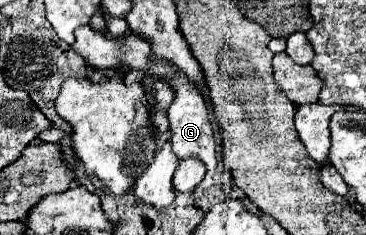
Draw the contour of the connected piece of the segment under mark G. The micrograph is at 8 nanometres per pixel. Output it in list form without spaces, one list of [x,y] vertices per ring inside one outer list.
[[[176,86],[174,90],[174,100],[166,112],[168,122],[170,122],[170,144],[172,144],[172,152],[180,158],[198,158],[200,162],[204,162],[206,166],[206,176],[200,182],[200,186],[194,190],[194,198],[200,200],[208,188],[214,186],[214,172],[216,172],[216,138],[214,138],[214,128],[210,122],[210,114],[208,114],[208,106],[204,104],[204,98],[200,98],[200,92],[196,92],[196,88],[190,86]]]

